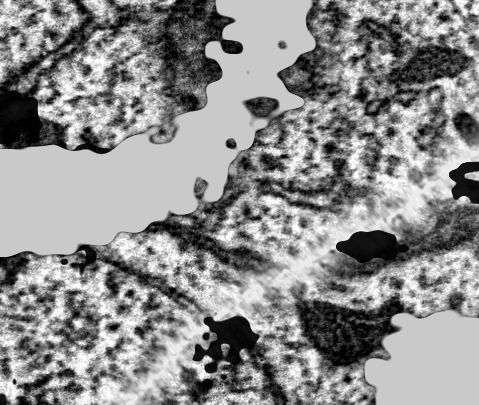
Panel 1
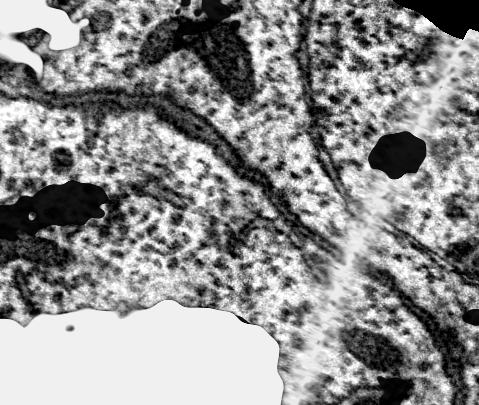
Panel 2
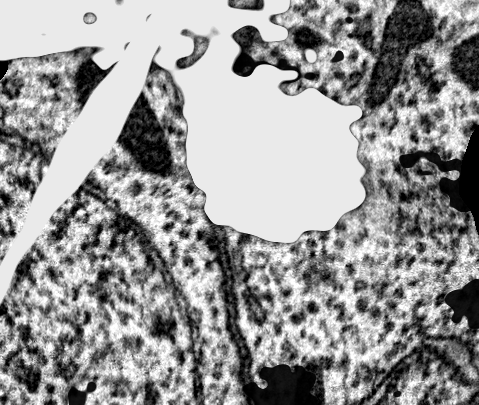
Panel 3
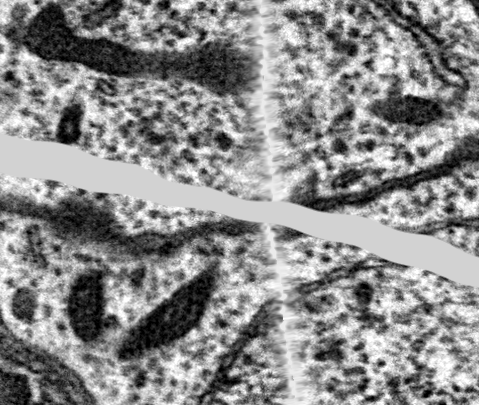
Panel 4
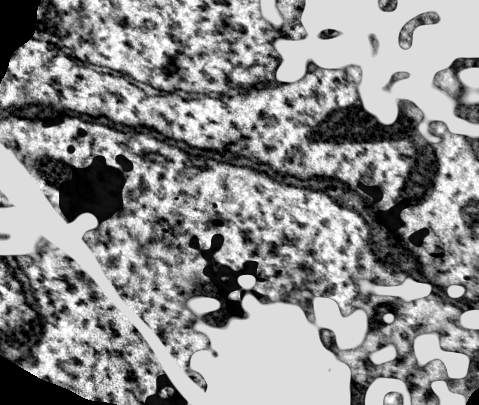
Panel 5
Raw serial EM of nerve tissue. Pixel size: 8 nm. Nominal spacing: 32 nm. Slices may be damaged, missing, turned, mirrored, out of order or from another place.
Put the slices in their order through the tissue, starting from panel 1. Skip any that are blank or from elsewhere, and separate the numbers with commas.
1, 2, 3, 5, 4

